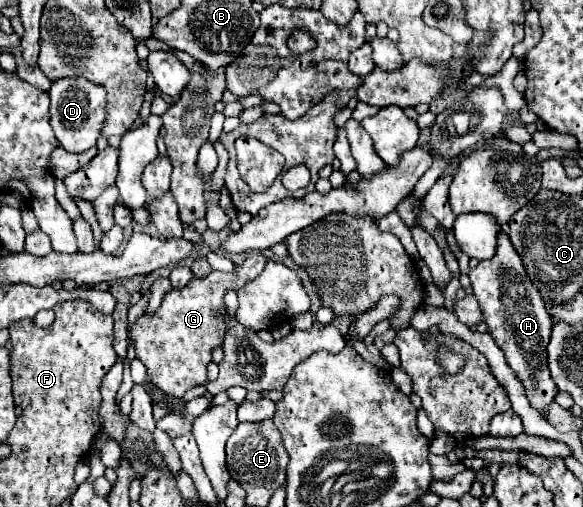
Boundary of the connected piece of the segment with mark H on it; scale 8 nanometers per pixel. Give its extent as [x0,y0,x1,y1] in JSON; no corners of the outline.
[470,232,558,410]

